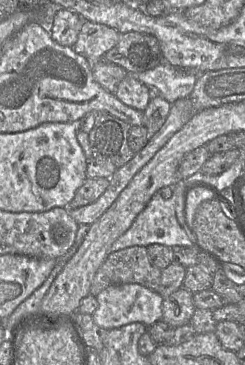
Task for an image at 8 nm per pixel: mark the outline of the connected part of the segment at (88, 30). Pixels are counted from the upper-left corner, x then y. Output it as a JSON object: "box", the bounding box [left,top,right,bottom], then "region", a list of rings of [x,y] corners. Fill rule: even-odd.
{"box":[73,19,120,61],"region":[[[83,19],[73,49],[90,61],[98,61],[104,59],[105,54],[119,42],[120,35],[114,28]]]}

